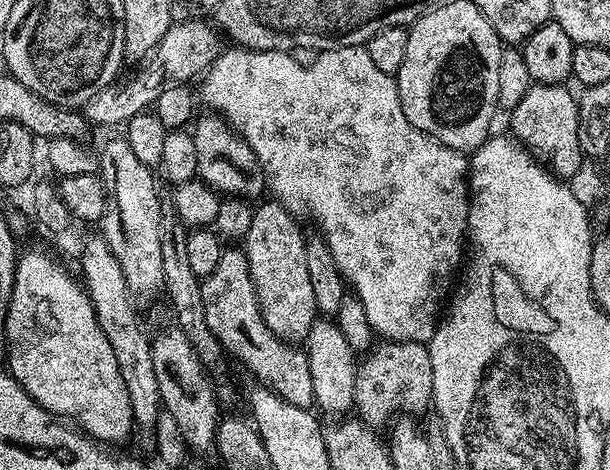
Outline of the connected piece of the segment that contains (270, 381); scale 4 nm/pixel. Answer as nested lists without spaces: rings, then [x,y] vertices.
[[[224,249],[221,260],[217,260],[217,268],[213,268],[211,275],[202,279],[201,285],[205,300],[205,320],[224,351],[232,359],[235,357],[241,365],[247,366],[258,385],[269,387],[277,392],[277,396],[289,400],[289,404],[314,407],[313,376],[309,373],[307,355],[298,345],[282,342],[265,324],[257,292],[249,276],[247,257],[242,249]]]

